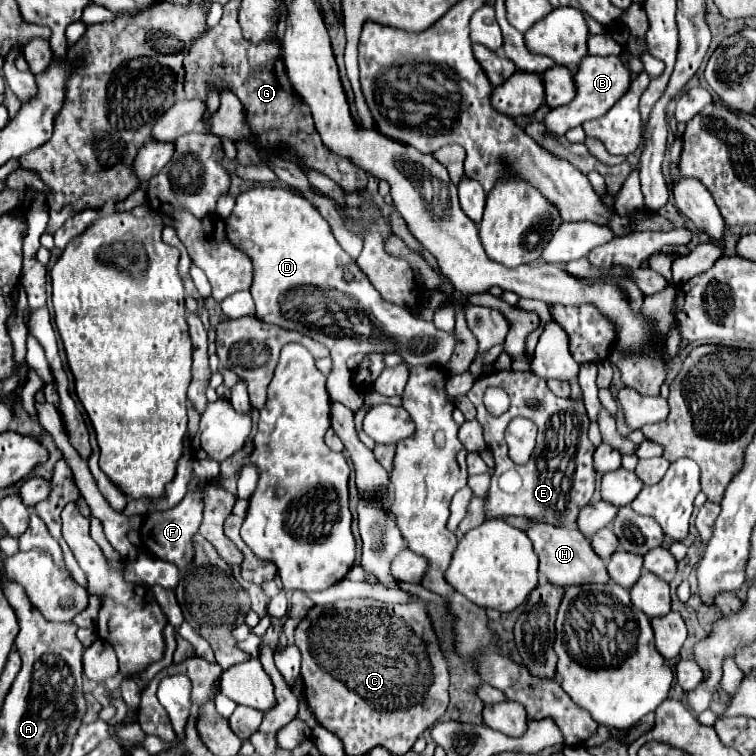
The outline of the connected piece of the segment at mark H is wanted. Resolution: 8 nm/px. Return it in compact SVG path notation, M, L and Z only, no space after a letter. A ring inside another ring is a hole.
M533 523L531 529L527 531L527 537L533 541L535 553L539 557L539 571L547 577L551 585L567 589L571 585L587 585L587 581L611 583L611 577L607 573L607 563L593 553L589 539L583 533L579 533L579 529Z

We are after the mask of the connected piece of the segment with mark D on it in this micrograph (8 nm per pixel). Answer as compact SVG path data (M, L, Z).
M253 187L237 197L233 213L225 219L227 237L245 251L253 261L253 285L251 295L257 305L257 317L299 333L323 341L331 353L333 366L327 376L327 393L333 401L343 403L351 411L357 411L363 403L363 395L355 391L350 371L345 371L345 363L355 353L401 353L409 367L415 365L445 365L455 351L455 333L439 331L431 321L415 317L405 307L383 301L381 295L367 281L365 273L357 263L347 257L341 245L335 241L329 223L319 215L315 205L303 195L279 189L279 187Z

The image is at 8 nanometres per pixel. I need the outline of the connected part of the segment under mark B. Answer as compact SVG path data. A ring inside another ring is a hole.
M587 55L577 73L575 73L575 81L577 81L577 97L563 105L563 107L555 107L549 111L545 123L549 133L553 135L565 135L567 129L581 125L583 121L589 119L597 119L601 115L605 115L629 89L631 83L631 69L621 61L621 57L609 55L609 57L599 57L599 55Z

